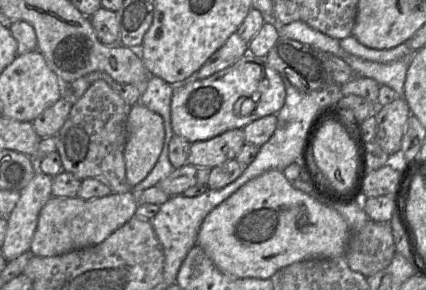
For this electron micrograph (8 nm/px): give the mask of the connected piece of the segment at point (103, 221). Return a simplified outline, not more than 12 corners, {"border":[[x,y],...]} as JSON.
{"border":[[132,191],[52,196],[29,252],[95,246],[134,217]]}

